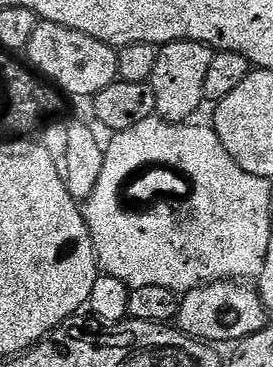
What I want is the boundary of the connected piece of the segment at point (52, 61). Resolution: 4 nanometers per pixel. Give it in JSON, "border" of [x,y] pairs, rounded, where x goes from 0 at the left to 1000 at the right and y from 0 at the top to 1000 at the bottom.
{"border":[[[139,57],[106,112],[99,155],[103,177],[139,204],[176,215],[212,248],[242,259],[271,256],[282,267],[337,270],[344,256],[377,251],[377,240],[432,221],[429,136],[418,128],[377,120],[333,98],[304,98],[304,87],[231,76],[216,65]]]}

